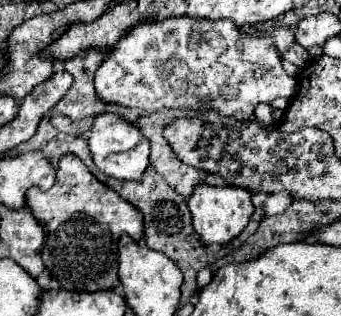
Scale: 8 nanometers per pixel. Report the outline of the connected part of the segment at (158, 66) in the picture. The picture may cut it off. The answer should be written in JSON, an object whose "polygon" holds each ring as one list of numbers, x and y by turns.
{"polygon":[[166,18,160,22,140,22,114,46,110,56,96,72,96,92,106,104,136,108,138,112,156,112,162,108,214,110,238,122,254,120,258,104,270,104,276,98,292,98,296,80,282,68,282,58,270,36,250,36,232,20,208,18]]}

